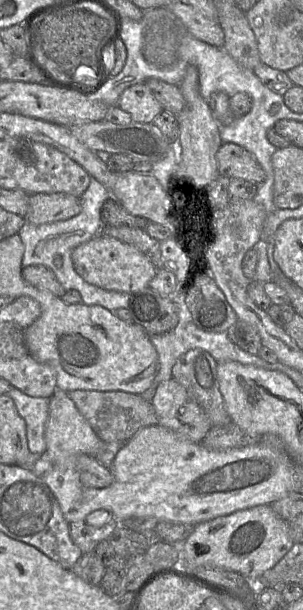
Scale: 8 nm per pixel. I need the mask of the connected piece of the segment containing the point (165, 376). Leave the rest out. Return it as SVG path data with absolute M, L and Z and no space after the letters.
M175 329L168 333L152 335L150 337L158 353L159 370L151 386L140 395L147 401L152 402L158 385L163 381L173 378L172 368L178 358L186 353L187 350L183 337L178 337L175 334Z

